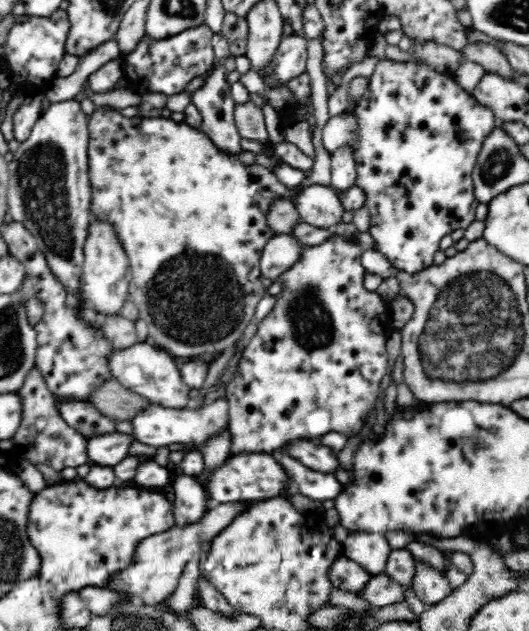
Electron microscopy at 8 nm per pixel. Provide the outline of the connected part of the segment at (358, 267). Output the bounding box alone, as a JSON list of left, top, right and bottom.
[225,235,390,460]

